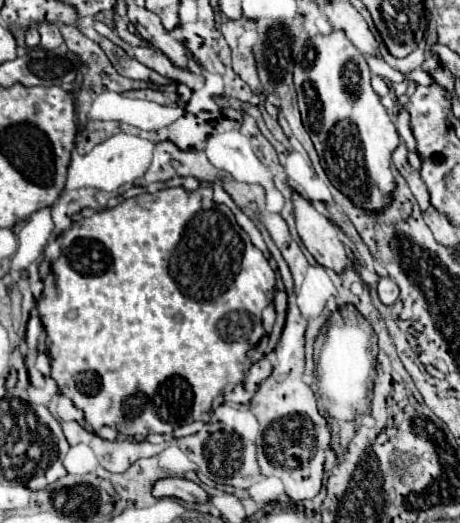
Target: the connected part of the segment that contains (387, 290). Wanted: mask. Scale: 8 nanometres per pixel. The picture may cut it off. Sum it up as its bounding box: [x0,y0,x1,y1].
[378,277,400,305]

